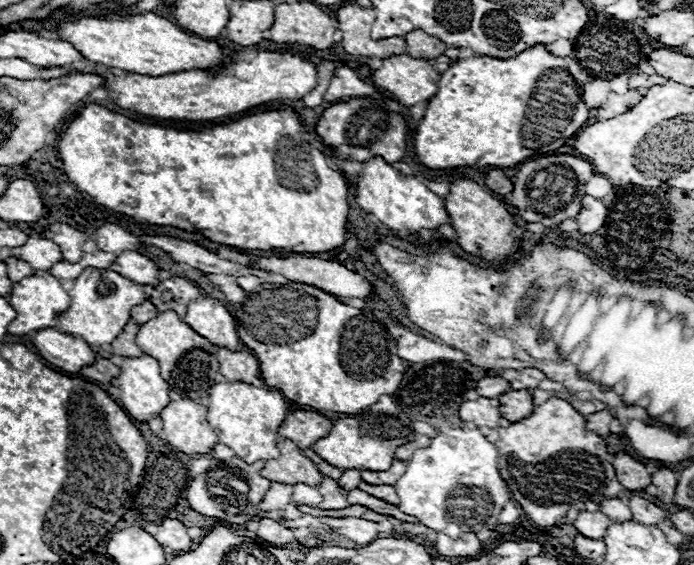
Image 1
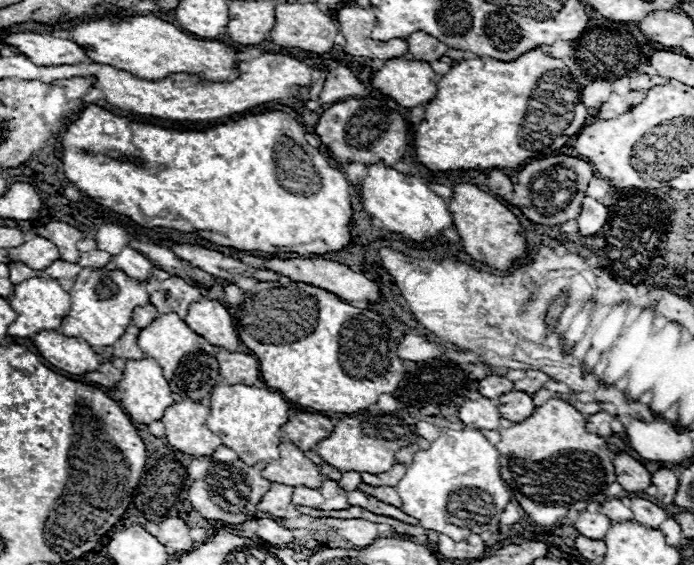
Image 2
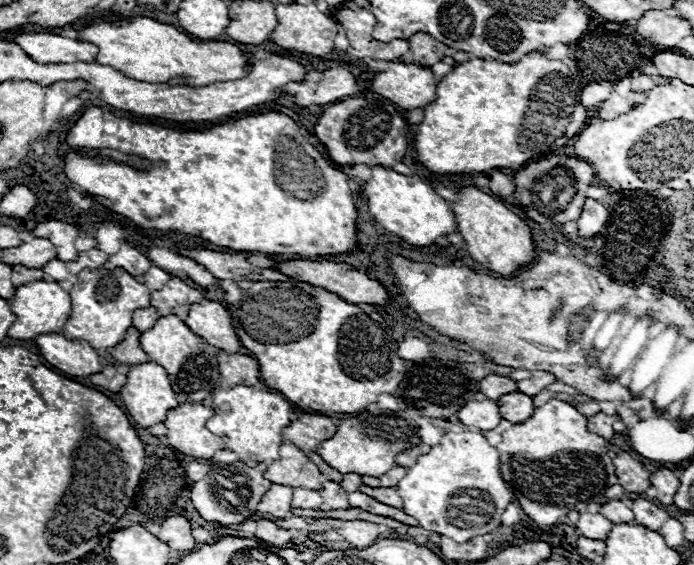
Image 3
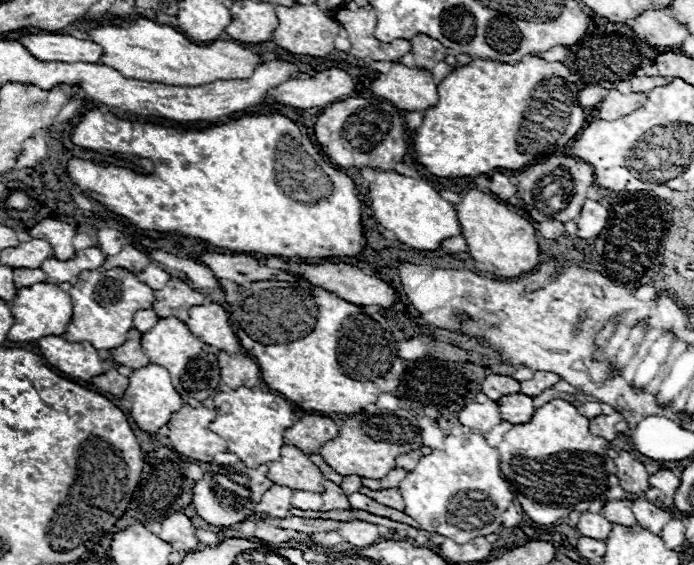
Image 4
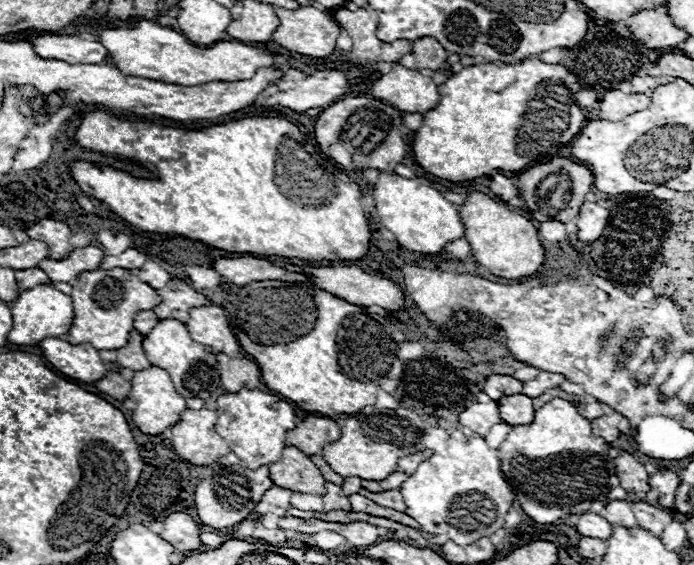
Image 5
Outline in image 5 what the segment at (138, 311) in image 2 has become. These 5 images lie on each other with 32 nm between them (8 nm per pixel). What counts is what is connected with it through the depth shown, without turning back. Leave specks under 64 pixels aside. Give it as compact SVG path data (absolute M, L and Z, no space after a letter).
M144 310L144 312L138 312L136 314L136 320L134 320L134 328L144 336L148 334L156 324L158 324L158 316L152 312L152 310Z

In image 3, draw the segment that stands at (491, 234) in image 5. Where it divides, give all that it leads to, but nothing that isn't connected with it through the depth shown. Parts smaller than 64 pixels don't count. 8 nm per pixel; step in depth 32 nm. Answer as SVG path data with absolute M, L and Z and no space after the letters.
M462 186L458 190L458 200L450 202L450 208L456 216L458 232L464 238L466 252L484 268L510 276L516 270L534 262L534 244L530 228L524 224L522 218L518 218L490 194L482 192L476 186Z

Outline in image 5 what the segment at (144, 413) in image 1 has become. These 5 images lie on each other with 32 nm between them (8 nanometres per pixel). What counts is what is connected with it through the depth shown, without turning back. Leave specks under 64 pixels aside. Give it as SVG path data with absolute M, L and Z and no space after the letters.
M150 366L148 370L138 370L134 372L134 378L130 380L130 384L132 388L128 392L128 398L136 402L132 420L144 434L160 434L164 428L170 428L178 422L178 414L186 408L186 400L174 390L166 370L158 366Z

